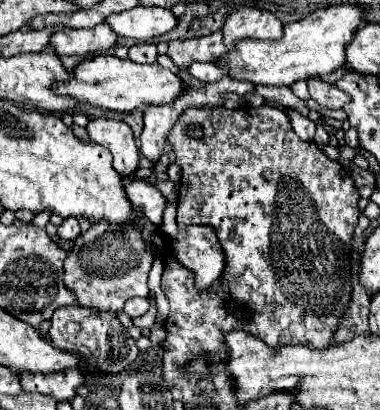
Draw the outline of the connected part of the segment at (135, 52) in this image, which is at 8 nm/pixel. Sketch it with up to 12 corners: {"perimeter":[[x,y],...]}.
{"perimeter":[[153,43],[129,47],[129,59],[135,63],[155,63]]}

